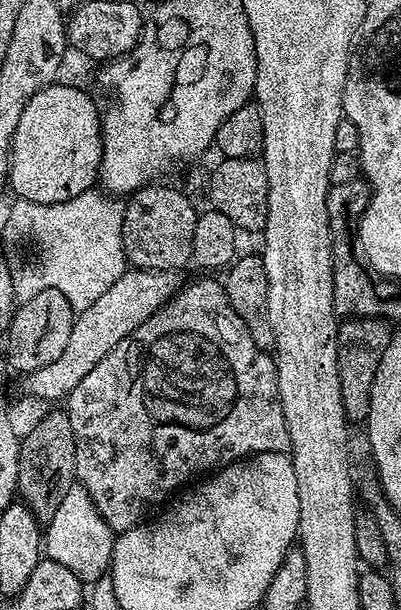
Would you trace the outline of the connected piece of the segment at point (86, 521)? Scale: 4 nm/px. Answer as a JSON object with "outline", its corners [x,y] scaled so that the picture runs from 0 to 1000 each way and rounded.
{"outline":[[[182,793],[175,807],[165,807],[145,839],[135,839],[135,852],[117,857],[105,875],[105,902],[115,913],[175,931],[197,948],[209,941],[262,946],[279,925],[279,900],[287,890],[274,859],[254,852],[244,833],[234,833],[234,820],[224,820],[209,798],[197,793]]]}

